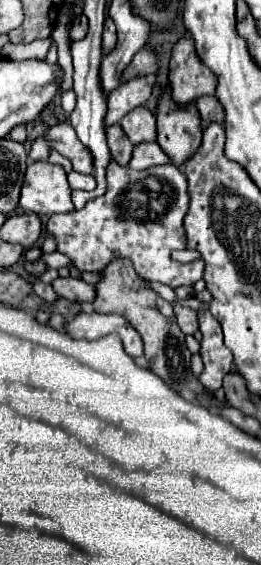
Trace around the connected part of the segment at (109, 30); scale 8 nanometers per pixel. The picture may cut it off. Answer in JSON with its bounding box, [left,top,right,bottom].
[103,17,117,53]

